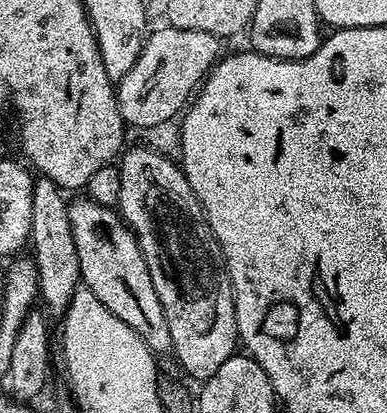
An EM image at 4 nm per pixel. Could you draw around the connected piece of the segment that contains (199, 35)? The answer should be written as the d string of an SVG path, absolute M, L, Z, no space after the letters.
M165 28L152 32L138 62L115 85L116 104L125 125L156 128L167 120L175 121L221 55L220 44L218 37L206 30Z

